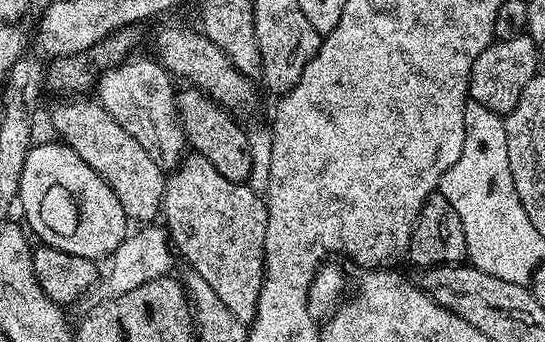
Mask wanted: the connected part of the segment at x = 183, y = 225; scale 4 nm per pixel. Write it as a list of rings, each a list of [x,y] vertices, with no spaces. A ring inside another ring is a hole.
[[[196,156],[196,164],[181,163],[167,177],[164,186],[164,206],[162,220],[168,229],[171,241],[177,253],[184,255],[184,260],[201,276],[203,283],[222,302],[226,302],[230,314],[234,318],[251,322],[258,310],[258,294],[264,281],[264,243],[266,242],[266,222],[268,221],[268,205],[261,193],[248,187],[247,183],[230,182],[230,178],[222,178],[206,158]]]

